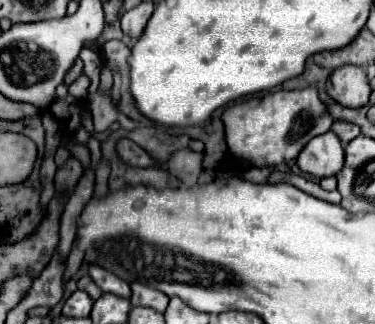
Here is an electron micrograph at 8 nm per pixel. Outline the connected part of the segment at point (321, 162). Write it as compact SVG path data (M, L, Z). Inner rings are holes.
M330 130L318 138L312 138L306 144L306 150L298 154L296 164L302 172L308 172L316 178L336 176L344 166L344 146Z

